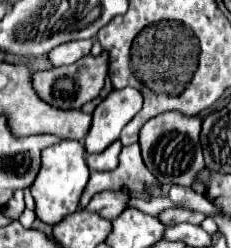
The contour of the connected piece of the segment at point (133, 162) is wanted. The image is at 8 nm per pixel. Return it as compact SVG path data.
M139 144L125 146L119 154L119 166L111 172L91 172L91 178L81 196L81 208L89 204L89 200L105 190L121 190L127 188L133 194L147 196L145 186L159 184L159 180L147 170L141 160Z

